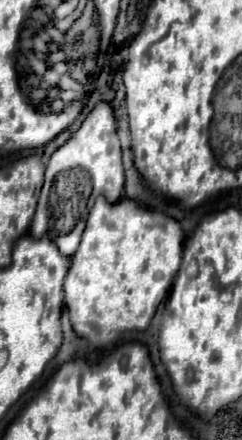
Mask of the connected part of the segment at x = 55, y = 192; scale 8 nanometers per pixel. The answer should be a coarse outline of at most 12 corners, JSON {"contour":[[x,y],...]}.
{"contour":[[98,102],[46,166],[30,234],[78,248],[98,194],[122,198],[114,110]]}

